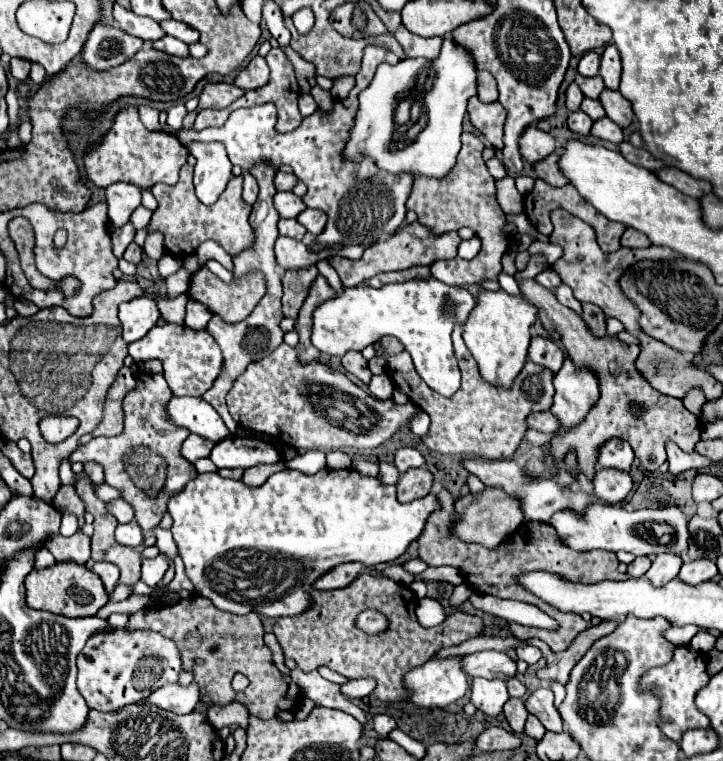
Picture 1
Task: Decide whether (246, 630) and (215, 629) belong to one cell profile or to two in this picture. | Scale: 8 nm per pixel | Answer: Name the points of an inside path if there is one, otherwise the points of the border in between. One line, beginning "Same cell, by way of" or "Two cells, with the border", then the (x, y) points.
Same cell, by way of (231, 629)

